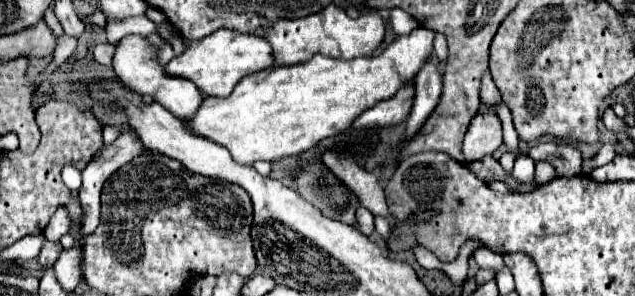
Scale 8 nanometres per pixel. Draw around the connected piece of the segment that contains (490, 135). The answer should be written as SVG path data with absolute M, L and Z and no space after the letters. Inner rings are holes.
M478 114L466 132L462 154L464 164L482 160L486 154L492 154L502 144L502 124L496 114Z

